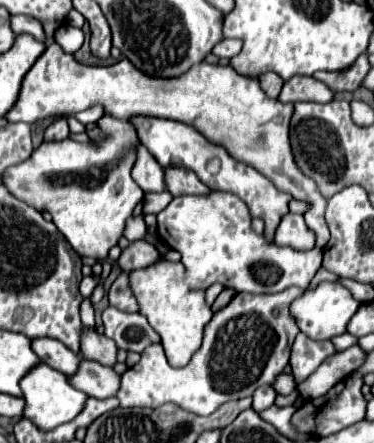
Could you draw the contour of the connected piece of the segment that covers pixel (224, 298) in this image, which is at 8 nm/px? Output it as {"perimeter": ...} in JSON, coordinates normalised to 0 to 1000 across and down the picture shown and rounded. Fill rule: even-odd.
{"perimeter":[[[602,650],[586,668],[578,673],[575,682],[570,684],[564,698],[575,707],[586,702],[586,698],[594,698],[618,679],[618,675],[628,668],[631,659],[628,655],[618,650]]]}

